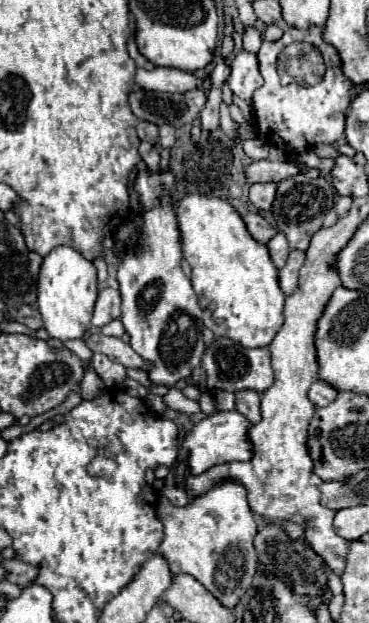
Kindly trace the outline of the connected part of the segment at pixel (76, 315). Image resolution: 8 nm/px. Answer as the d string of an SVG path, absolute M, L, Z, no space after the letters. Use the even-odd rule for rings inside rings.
M60 245L44 257L38 275L38 311L42 315L42 325L50 337L70 341L82 339L90 329L92 309L98 297L98 279L96 269L90 261L86 261L76 249L68 245Z

